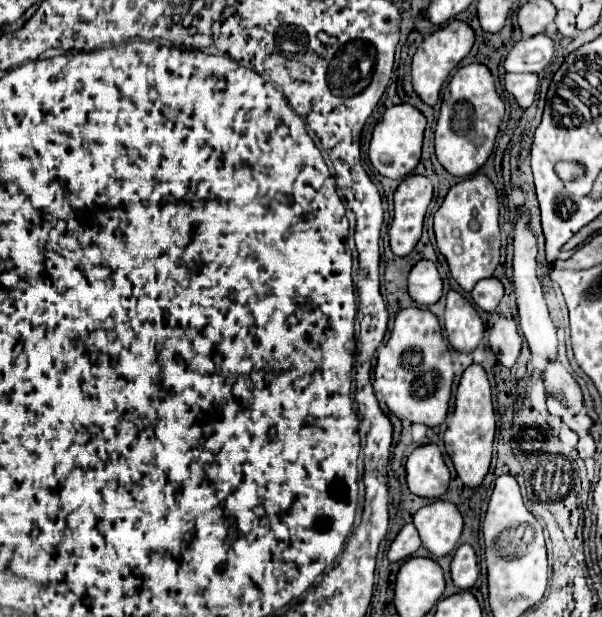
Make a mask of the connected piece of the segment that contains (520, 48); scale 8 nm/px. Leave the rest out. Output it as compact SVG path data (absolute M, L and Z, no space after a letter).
M544 34L522 38L514 44L504 60L506 72L534 72L540 74L552 60L554 40Z

